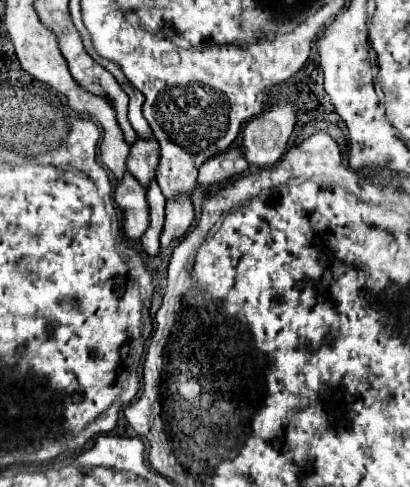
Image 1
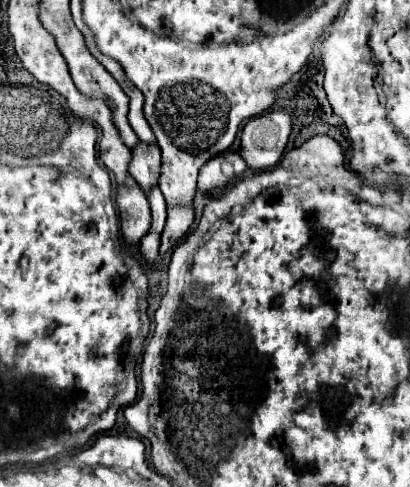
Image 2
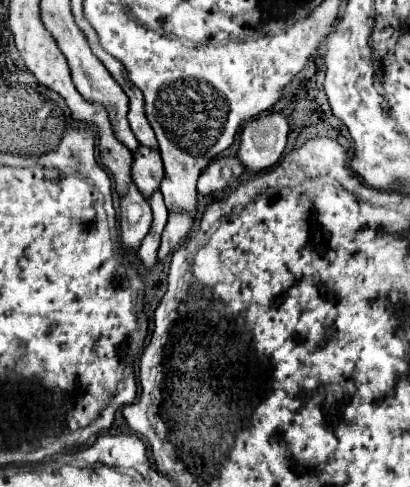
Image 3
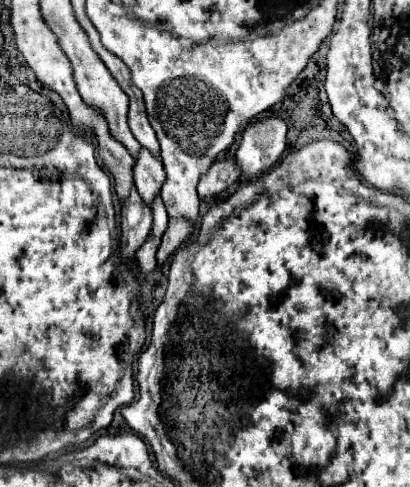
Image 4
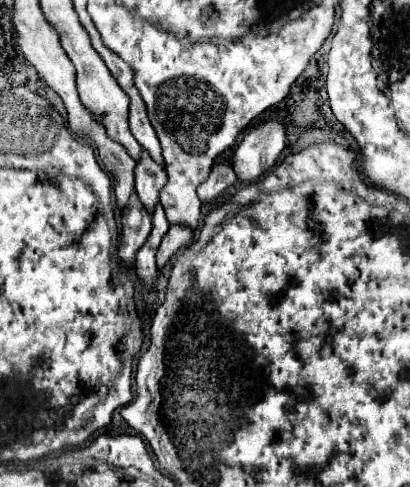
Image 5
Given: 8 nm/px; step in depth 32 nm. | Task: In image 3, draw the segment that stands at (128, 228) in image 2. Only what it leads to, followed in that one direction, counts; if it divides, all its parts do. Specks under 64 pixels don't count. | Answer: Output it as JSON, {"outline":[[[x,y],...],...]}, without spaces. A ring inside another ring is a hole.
{"outline":[[[132,184],[126,194],[120,196],[120,236],[126,250],[138,250],[142,238],[148,234],[152,224],[152,212],[148,200],[140,196]]]}

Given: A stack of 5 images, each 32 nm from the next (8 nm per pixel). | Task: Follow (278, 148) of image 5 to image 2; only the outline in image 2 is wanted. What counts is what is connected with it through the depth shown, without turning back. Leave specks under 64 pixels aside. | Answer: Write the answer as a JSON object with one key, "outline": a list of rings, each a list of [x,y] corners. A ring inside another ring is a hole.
{"outline":[[[286,108],[270,110],[258,118],[248,120],[242,130],[240,154],[250,168],[272,168],[282,158],[290,132],[292,114]]]}

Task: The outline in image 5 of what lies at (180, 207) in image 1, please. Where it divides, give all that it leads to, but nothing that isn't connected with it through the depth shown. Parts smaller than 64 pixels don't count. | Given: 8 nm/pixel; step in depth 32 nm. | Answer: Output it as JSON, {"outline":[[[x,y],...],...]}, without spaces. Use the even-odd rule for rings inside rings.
{"outline":[[[170,224],[170,232],[164,236],[160,248],[158,248],[158,254],[156,254],[156,264],[158,264],[158,270],[162,270],[170,258],[176,254],[176,250],[188,246],[192,242],[192,236],[194,232],[190,228],[184,228],[184,224]]]}

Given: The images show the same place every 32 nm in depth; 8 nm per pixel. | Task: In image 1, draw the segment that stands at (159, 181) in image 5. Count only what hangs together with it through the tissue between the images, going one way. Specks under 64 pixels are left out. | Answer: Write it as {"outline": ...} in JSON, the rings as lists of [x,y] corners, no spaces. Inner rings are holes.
{"outline":[[[138,136],[136,142],[130,146],[128,154],[128,170],[136,176],[142,186],[148,186],[150,180],[156,176],[158,166],[158,142],[154,136],[142,138]]]}

